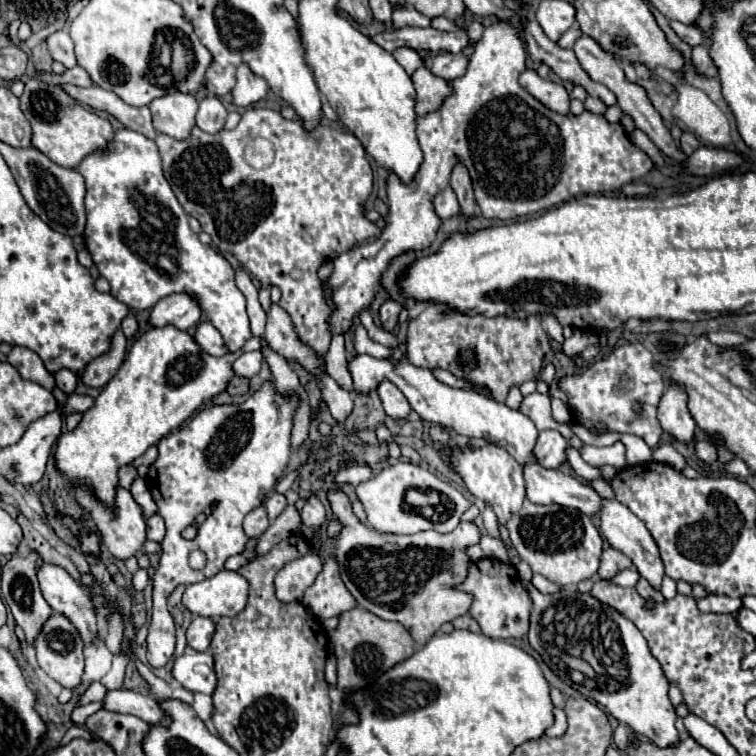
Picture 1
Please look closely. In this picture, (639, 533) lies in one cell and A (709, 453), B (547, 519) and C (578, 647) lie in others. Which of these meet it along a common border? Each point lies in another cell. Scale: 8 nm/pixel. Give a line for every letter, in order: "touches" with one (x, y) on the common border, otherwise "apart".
A: apart
B: touches (602, 535)
C: apart

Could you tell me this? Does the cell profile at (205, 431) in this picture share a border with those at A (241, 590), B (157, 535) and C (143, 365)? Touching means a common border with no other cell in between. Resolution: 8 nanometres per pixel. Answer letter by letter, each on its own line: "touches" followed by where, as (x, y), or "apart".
A: touches (205, 578)
B: touches (164, 525)
C: touches (183, 424)

